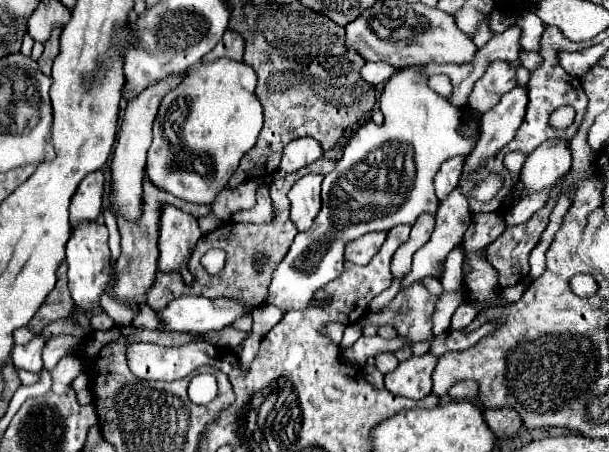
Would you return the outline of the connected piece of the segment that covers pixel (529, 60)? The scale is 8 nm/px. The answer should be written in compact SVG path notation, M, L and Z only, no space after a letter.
M523 50L519 60L521 60L521 66L525 66L527 70L533 70L535 66L541 66L541 56L537 52L525 52Z

